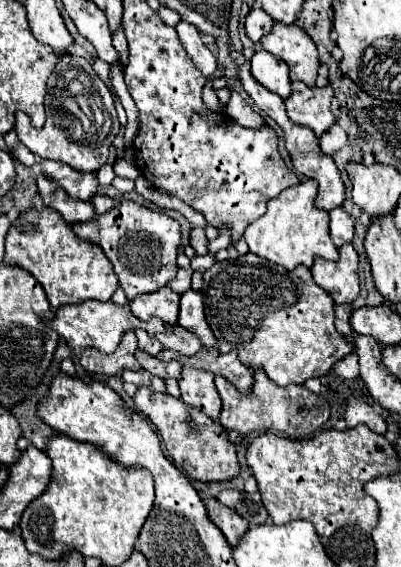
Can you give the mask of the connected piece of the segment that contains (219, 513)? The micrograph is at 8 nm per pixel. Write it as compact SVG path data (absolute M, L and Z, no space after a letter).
M206 499L206 511L208 511L210 519L214 521L214 525L226 535L228 543L232 547L236 547L238 541L248 531L248 521L242 519L236 511L224 507L218 499Z

